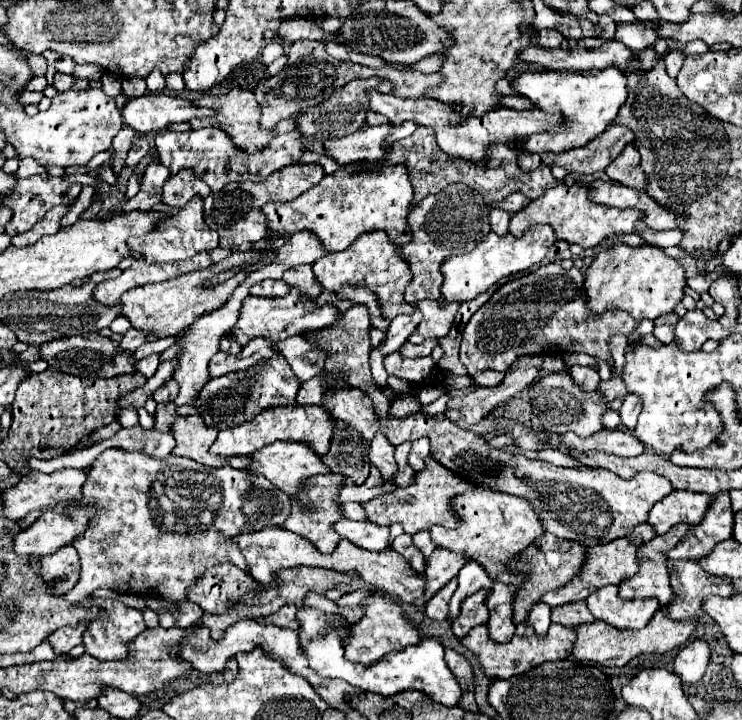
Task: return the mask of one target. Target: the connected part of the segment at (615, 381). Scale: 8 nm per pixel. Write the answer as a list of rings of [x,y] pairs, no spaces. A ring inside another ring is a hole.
[[[620,376],[610,378],[608,382],[600,382],[598,390],[602,392],[602,396],[606,398],[606,402],[612,402],[616,398],[624,398],[624,382],[620,382]]]

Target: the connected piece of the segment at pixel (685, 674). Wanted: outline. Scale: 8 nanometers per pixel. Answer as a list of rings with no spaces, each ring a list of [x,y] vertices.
[[[692,640],[674,658],[674,672],[680,674],[682,682],[694,684],[704,676],[708,660],[710,660],[708,644],[704,640]]]

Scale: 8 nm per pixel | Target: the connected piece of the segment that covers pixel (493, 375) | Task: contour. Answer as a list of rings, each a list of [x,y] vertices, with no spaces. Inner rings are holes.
[[[484,370],[480,374],[474,374],[472,380],[474,380],[474,386],[492,388],[492,386],[498,386],[504,380],[504,374],[502,372],[496,372],[496,370]]]

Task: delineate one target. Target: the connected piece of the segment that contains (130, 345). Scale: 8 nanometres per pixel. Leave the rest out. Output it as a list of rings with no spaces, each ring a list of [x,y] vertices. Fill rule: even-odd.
[[[128,330],[126,334],[122,334],[122,340],[118,344],[118,350],[128,350],[128,352],[134,352],[140,344],[144,344],[144,336],[138,332],[138,330]]]

